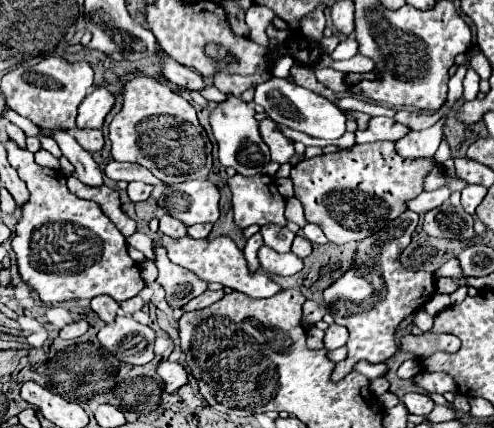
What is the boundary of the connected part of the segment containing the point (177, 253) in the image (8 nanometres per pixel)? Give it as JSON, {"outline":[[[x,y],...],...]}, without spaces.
{"outline":[[[162,237],[160,245],[166,247],[168,251],[168,257],[172,263],[176,265],[182,265],[190,271],[194,271],[202,281],[206,283],[222,283],[224,287],[230,287],[234,291],[240,291],[240,293],[246,293],[254,299],[262,299],[262,297],[272,297],[276,293],[282,291],[280,285],[276,285],[274,281],[270,281],[270,277],[266,273],[248,273],[248,267],[246,267],[246,259],[244,259],[244,253],[236,247],[236,243],[228,237],[216,237],[212,241],[206,241],[206,239],[190,239],[190,237],[182,237],[182,239],[172,239],[172,237]]]}

